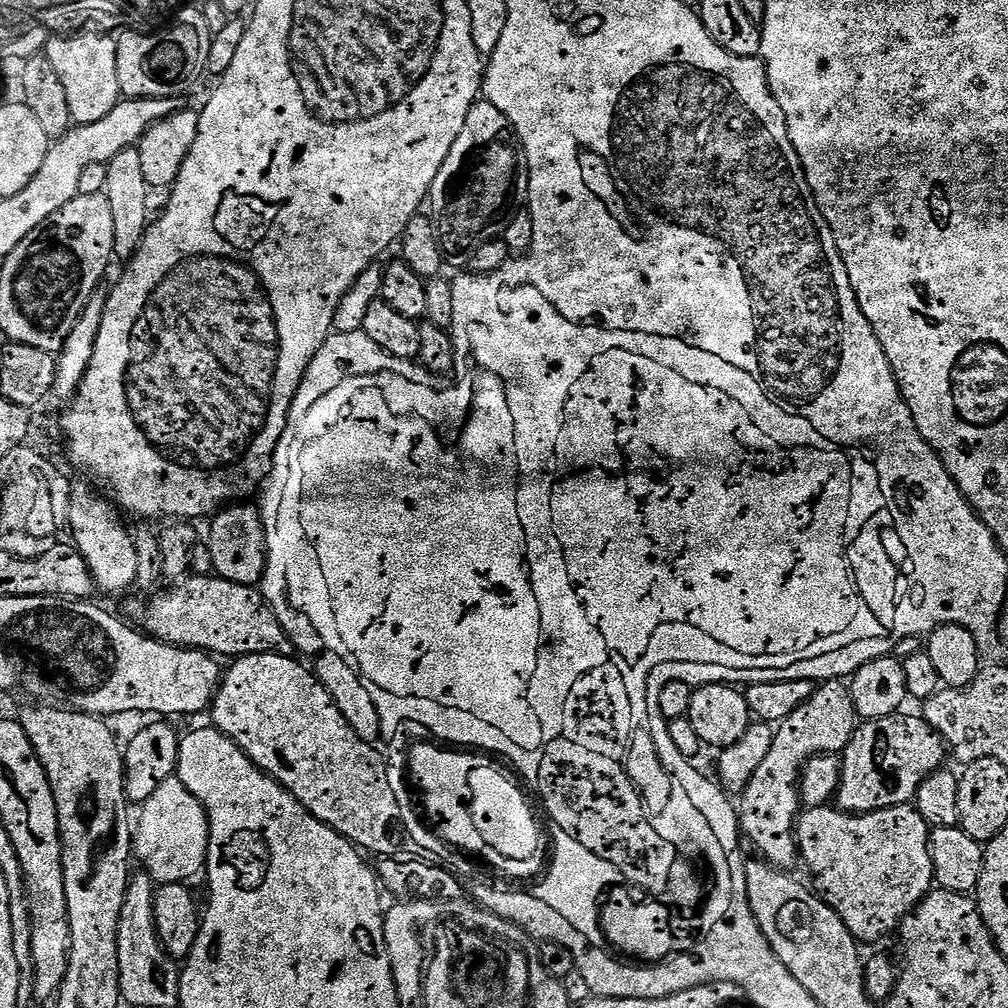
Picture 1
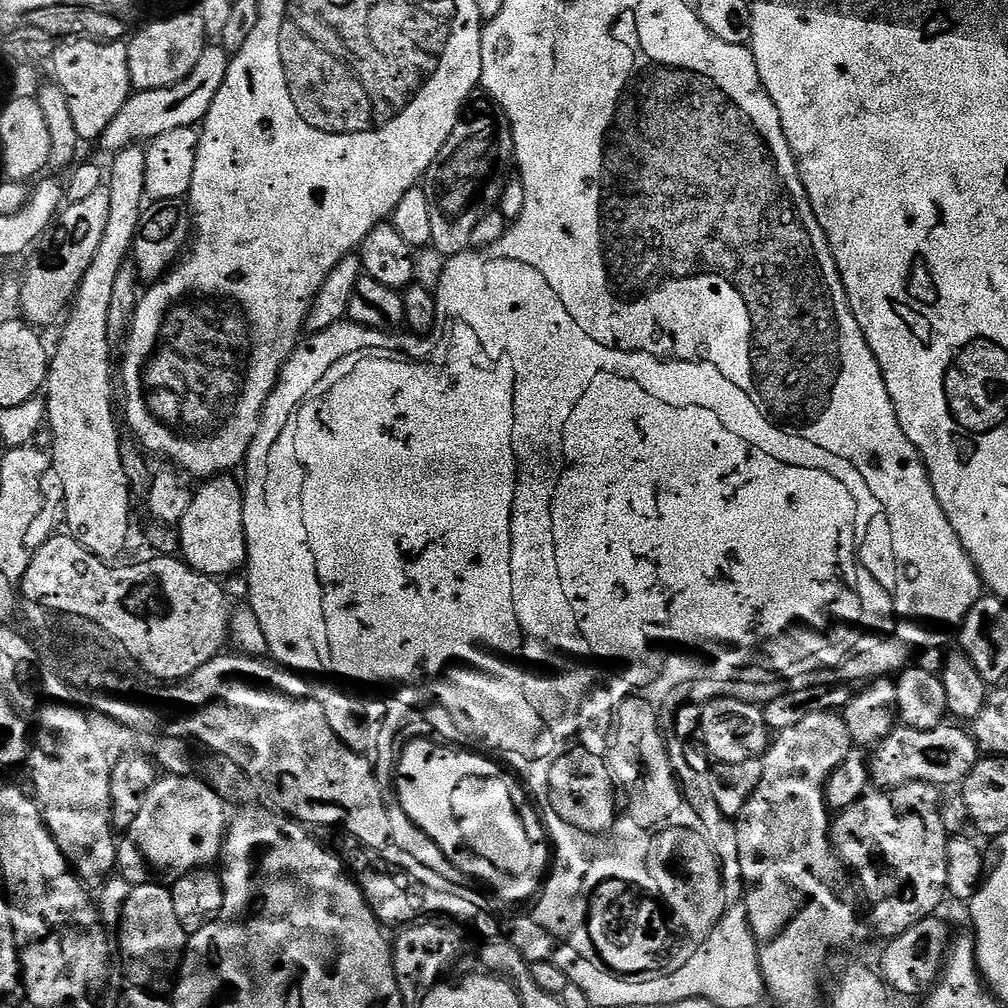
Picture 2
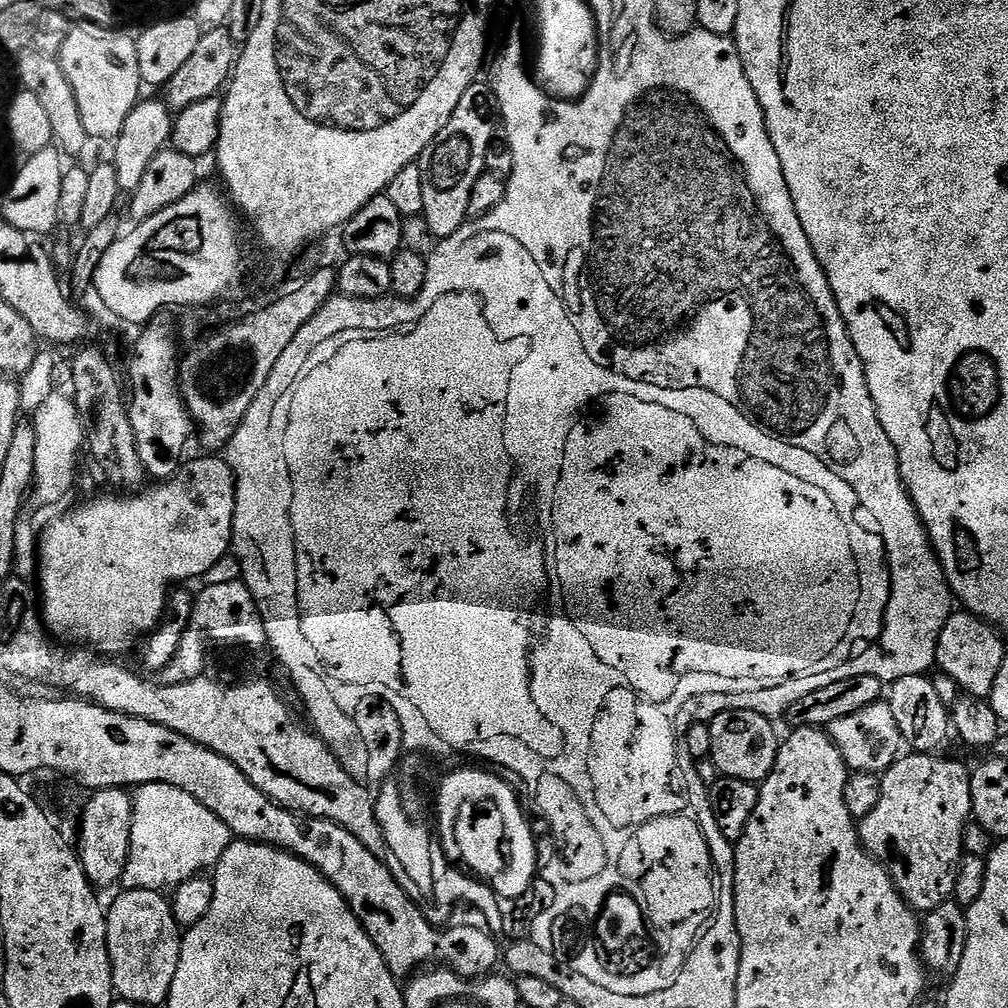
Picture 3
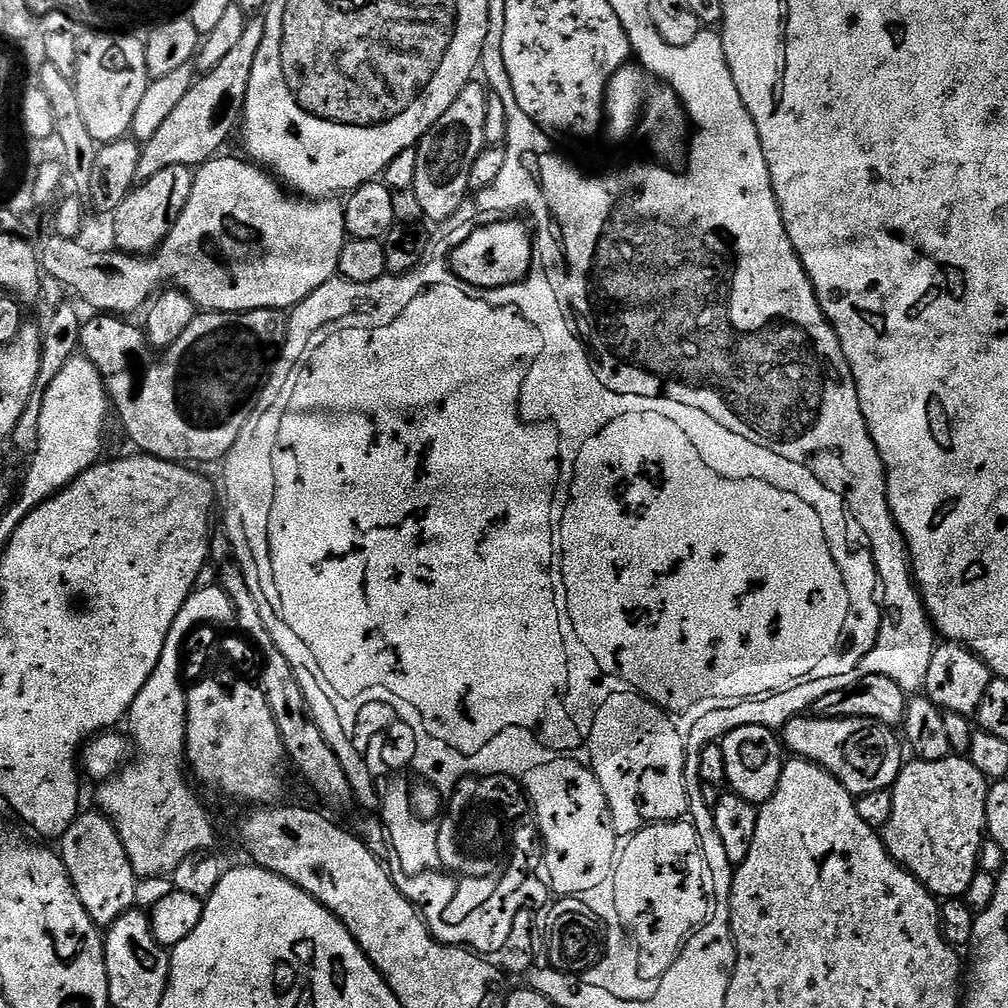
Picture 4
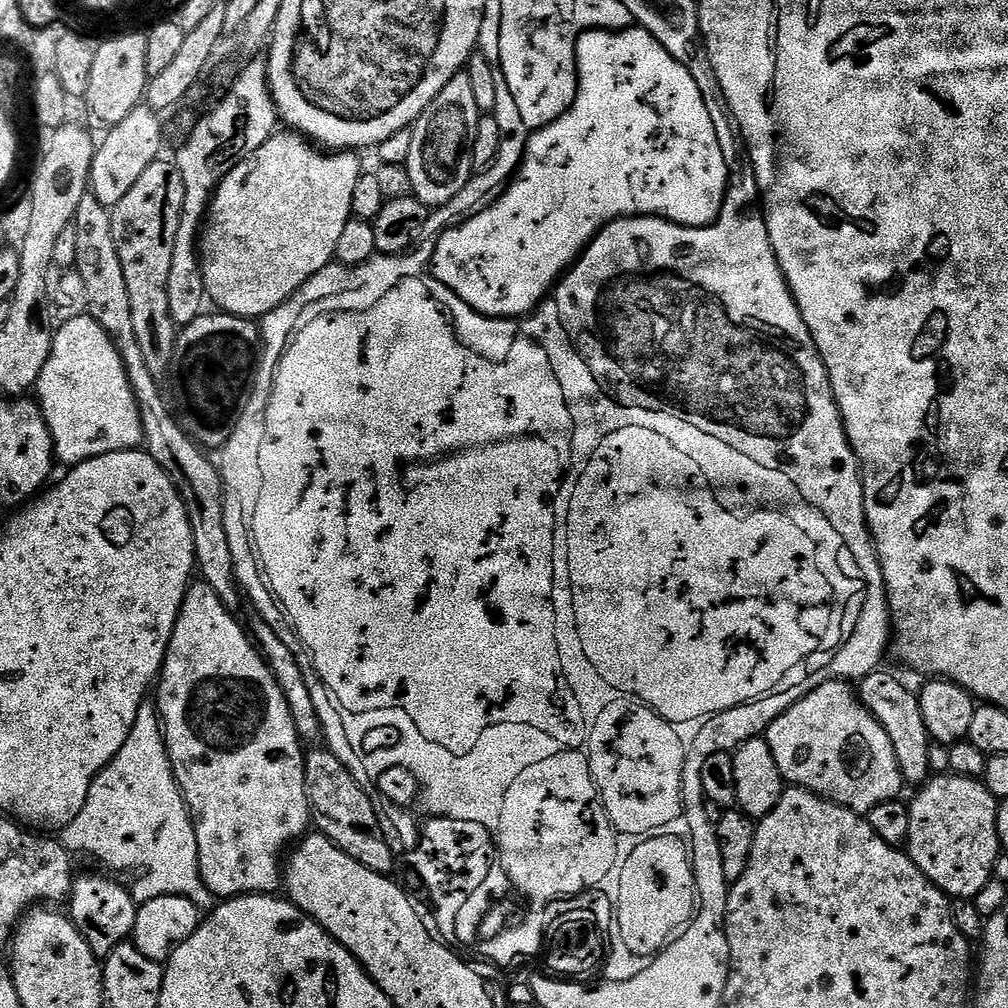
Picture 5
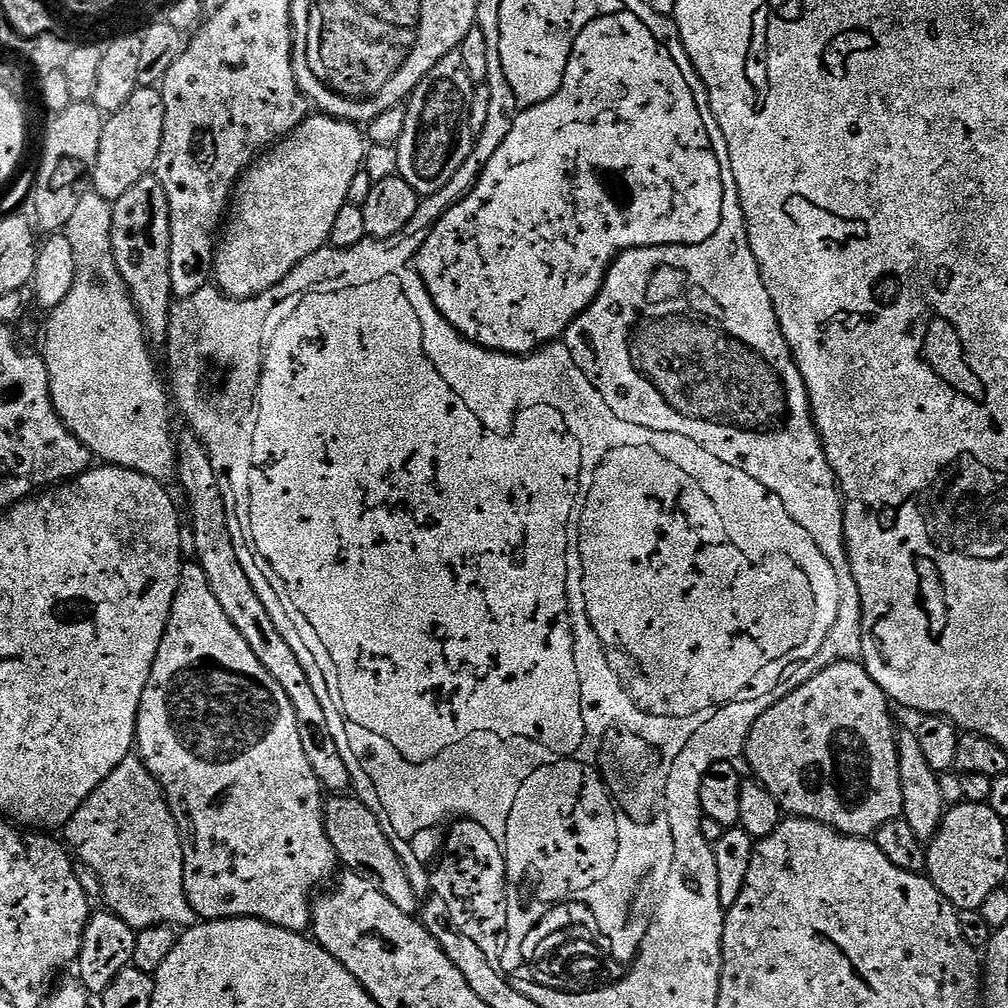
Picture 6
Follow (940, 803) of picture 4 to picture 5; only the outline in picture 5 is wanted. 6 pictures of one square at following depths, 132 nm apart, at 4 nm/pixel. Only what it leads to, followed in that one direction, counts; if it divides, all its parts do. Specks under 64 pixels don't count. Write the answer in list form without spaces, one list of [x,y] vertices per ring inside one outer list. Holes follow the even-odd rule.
[[[933,775],[919,785],[917,794],[910,800],[910,834],[906,851],[908,857],[926,874],[931,884],[936,884],[944,891],[945,896],[958,900],[972,900],[993,880],[992,871],[996,859],[1000,857],[1000,839],[998,838],[998,801],[984,784],[983,779],[975,780],[965,776]]]

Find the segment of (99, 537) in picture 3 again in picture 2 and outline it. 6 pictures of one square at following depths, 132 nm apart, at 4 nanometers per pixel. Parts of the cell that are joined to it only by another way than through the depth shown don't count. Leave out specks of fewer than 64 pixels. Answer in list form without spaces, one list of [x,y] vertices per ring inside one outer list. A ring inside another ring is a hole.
[[[221,474],[203,481],[201,488],[197,487],[192,494],[190,510],[180,519],[179,529],[181,546],[179,555],[184,563],[190,565],[196,572],[201,572],[213,578],[225,578],[231,572],[236,572],[248,563],[248,543],[244,537],[244,490],[235,475]]]

